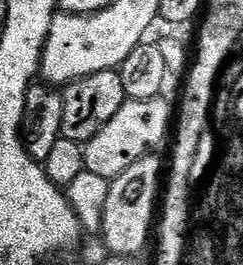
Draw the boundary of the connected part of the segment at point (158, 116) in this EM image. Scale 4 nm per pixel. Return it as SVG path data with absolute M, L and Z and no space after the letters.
M165 96L143 101L127 99L124 107L116 111L116 116L91 141L85 142L86 169L92 171L92 175L104 175L113 179L128 171L132 163L158 151L162 140L165 137L167 140L172 129L172 105L166 100Z

